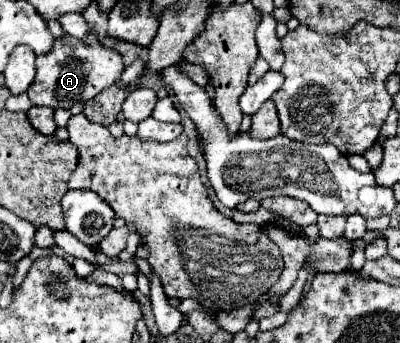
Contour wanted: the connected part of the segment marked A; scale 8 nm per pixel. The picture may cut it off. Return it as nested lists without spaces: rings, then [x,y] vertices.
[[[88,34],[84,40],[66,36],[64,40],[54,42],[54,48],[48,56],[36,58],[36,78],[28,88],[28,96],[32,106],[72,108],[76,102],[92,100],[104,88],[112,86],[120,78],[122,70],[122,56],[116,50],[104,48],[94,34]]]

